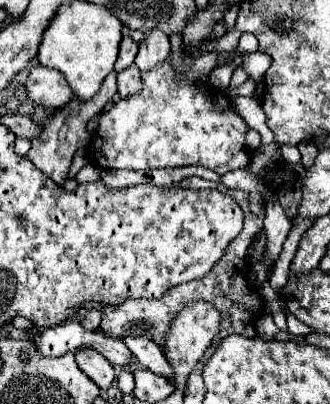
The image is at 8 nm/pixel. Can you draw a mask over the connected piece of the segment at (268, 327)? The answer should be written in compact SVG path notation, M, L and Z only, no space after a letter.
M262 315L258 319L258 323L256 323L256 329L258 329L260 337L264 337L264 339L274 339L274 335L278 333L278 327L274 325L274 321L272 321L270 315Z

